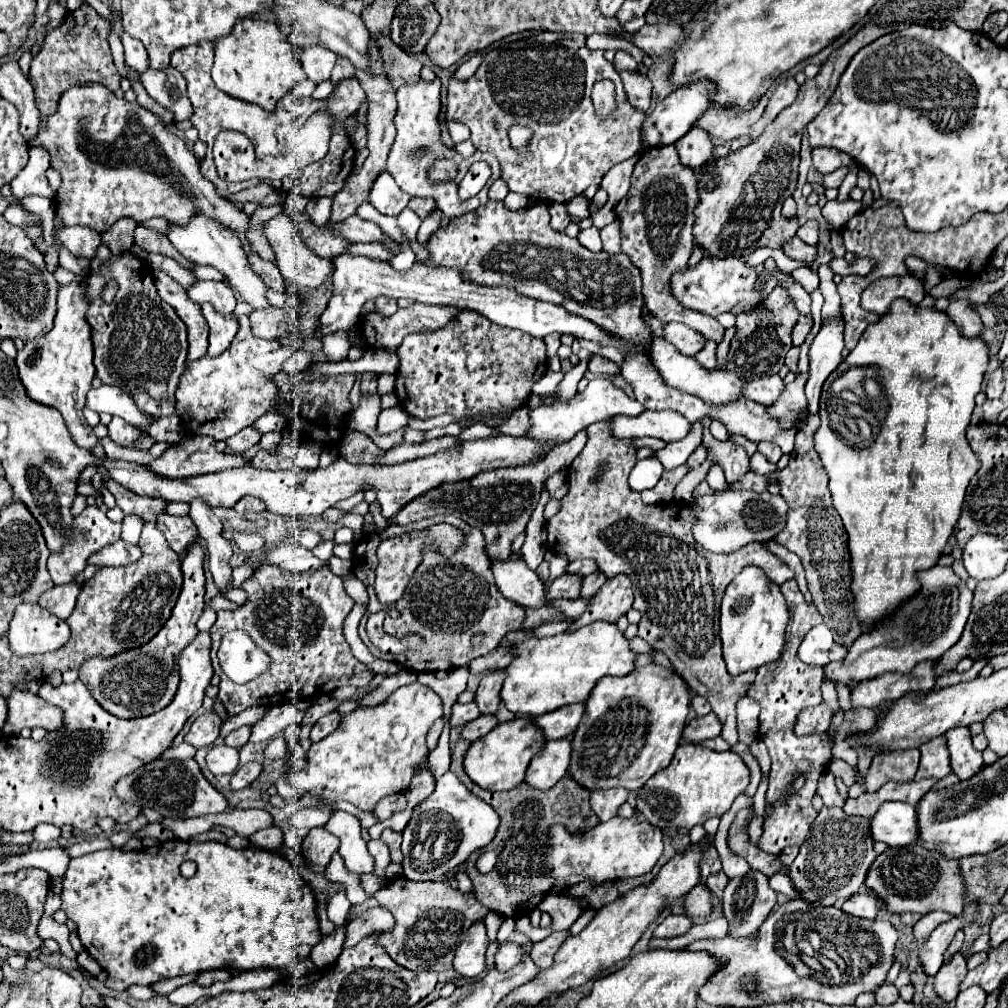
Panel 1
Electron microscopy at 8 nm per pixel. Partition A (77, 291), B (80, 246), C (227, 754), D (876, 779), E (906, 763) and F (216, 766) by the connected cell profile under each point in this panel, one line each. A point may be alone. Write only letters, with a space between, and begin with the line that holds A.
A
B
C F
D E

